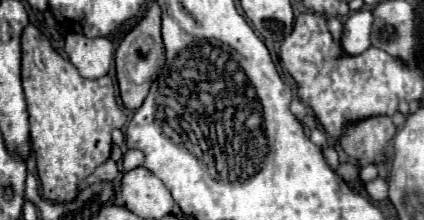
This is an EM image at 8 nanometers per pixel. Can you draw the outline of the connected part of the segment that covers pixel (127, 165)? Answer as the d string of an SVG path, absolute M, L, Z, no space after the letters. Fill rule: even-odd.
M128 150L124 156L124 170L132 170L144 164L144 154L140 150Z

